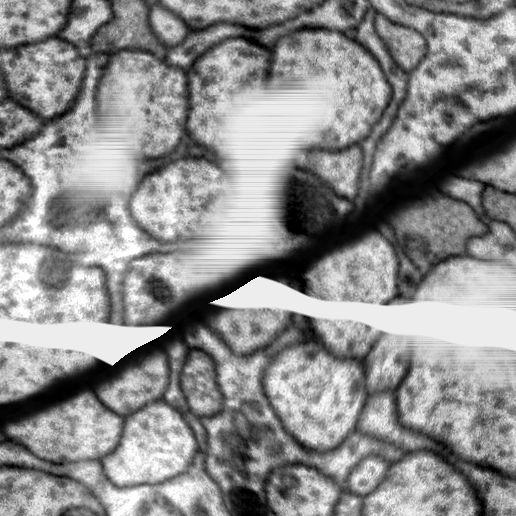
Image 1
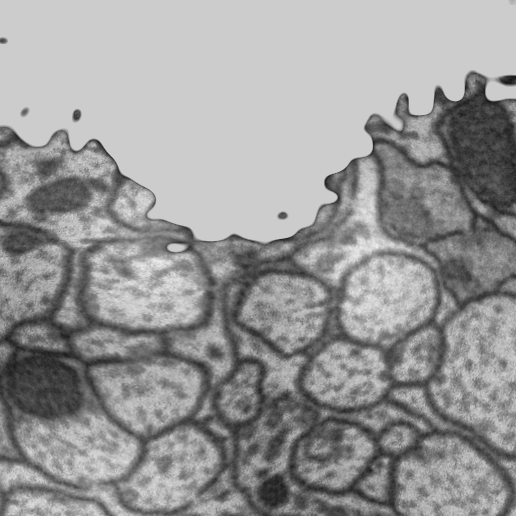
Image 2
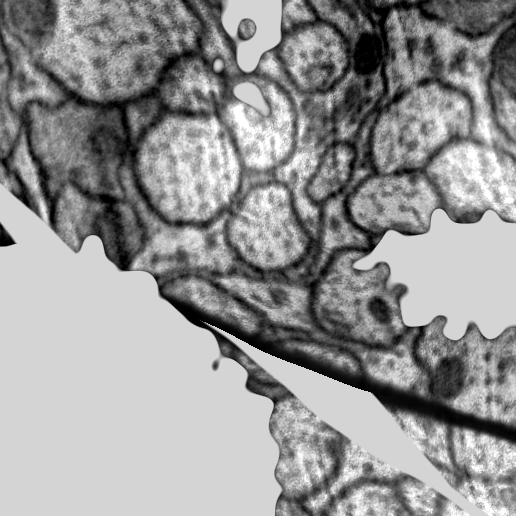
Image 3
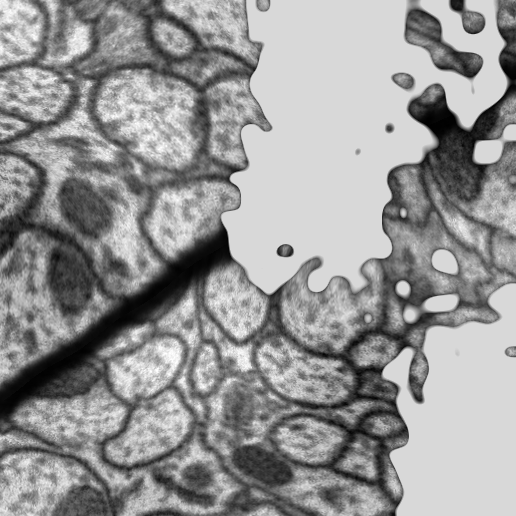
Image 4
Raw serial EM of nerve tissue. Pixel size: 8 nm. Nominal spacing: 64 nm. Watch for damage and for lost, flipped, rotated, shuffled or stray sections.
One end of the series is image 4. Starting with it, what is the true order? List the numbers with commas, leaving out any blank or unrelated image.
4, 1, 3, 2

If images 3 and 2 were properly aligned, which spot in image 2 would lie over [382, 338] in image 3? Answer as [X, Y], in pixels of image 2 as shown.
[108, 249]

